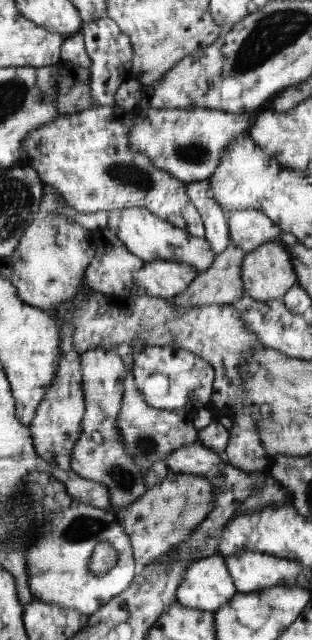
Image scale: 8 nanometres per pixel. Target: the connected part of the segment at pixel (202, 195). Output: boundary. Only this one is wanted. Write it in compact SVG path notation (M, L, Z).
M205 180L186 183L186 195L200 214L204 226L204 239L213 249L213 256L227 248L228 228L226 214L208 191L210 182Z

